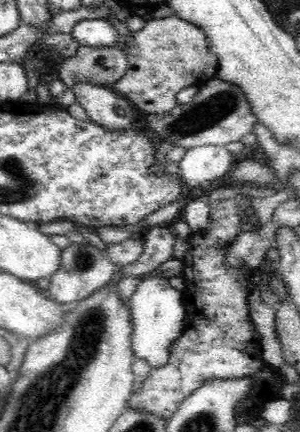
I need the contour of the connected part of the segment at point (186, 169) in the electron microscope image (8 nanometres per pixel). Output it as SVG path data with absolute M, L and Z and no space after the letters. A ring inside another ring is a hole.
M225 146L193 147L177 163L178 175L189 189L204 188L229 172L233 162Z

